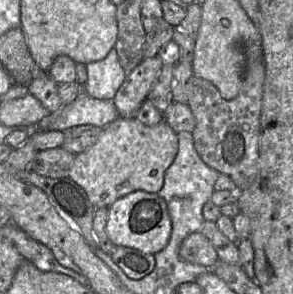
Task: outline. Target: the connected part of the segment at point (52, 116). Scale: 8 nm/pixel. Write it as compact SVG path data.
M83 91L72 102L62 105L58 110L43 117L35 126L28 128L32 128L32 132L34 130L65 131L79 125L95 125L104 128L118 117L119 113L112 99L93 98L86 91Z

